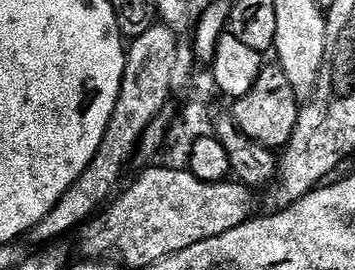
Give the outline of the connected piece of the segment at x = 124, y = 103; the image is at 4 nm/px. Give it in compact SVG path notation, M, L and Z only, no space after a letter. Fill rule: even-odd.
M156 24L151 30L144 32L144 36L129 43L120 96L116 100L112 120L108 120L108 132L104 132L104 140L100 140L100 148L96 148L96 156L92 156L92 164L88 164L76 184L72 184L72 188L68 188L68 192L60 196L56 208L52 208L52 212L48 212L48 216L44 216L40 224L30 229L29 241L50 244L53 243L50 241L56 238L64 237L69 230L77 231L115 197L119 189L118 181L121 180L130 157L135 157L138 142L144 136L148 124L152 124L152 120L156 120L156 116L167 109L166 101L172 98L172 68L176 64L176 48L179 41L179 35L175 31ZM98 209L100 210L97 212Z

